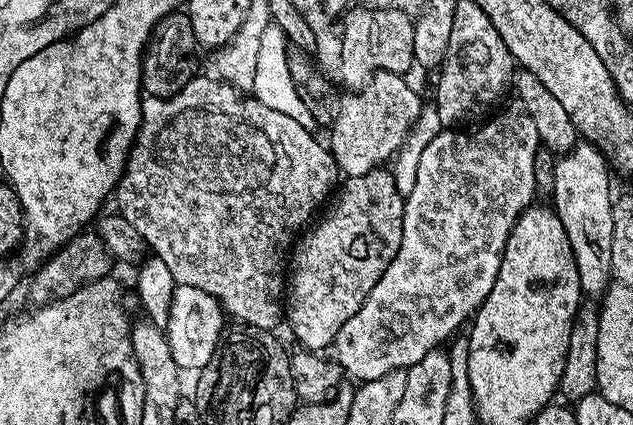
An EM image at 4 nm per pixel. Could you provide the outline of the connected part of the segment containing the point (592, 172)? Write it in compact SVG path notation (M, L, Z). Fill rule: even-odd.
M587 142L577 143L571 152L563 153L557 159L554 170L554 211L570 238L574 262L578 266L580 290L588 298L603 297L612 281L614 195L612 184L608 181L608 172L610 164L603 151Z

